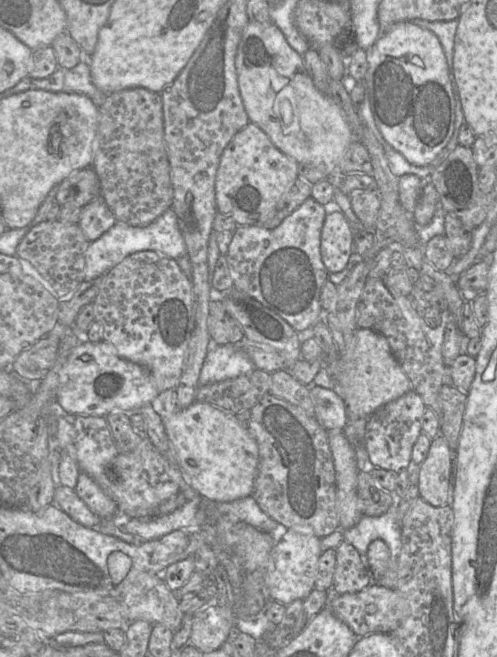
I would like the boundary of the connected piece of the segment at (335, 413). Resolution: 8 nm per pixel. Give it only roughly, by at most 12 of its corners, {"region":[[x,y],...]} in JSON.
{"region":[[309,386],[315,417],[326,429],[347,424],[344,400],[333,390]]}

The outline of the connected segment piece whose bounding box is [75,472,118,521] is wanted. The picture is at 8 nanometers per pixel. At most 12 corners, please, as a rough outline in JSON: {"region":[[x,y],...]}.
{"region":[[88,474],[75,491],[102,520],[118,513],[116,502]]}

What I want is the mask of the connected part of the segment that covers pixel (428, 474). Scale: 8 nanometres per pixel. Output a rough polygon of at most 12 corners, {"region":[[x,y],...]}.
{"region":[[432,439],[417,468],[419,496],[434,507],[447,505],[453,450]]}

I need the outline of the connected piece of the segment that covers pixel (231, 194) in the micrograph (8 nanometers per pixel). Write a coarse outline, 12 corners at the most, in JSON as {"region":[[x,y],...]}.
{"region":[[249,122],[221,155],[218,212],[271,216],[298,163]]}

